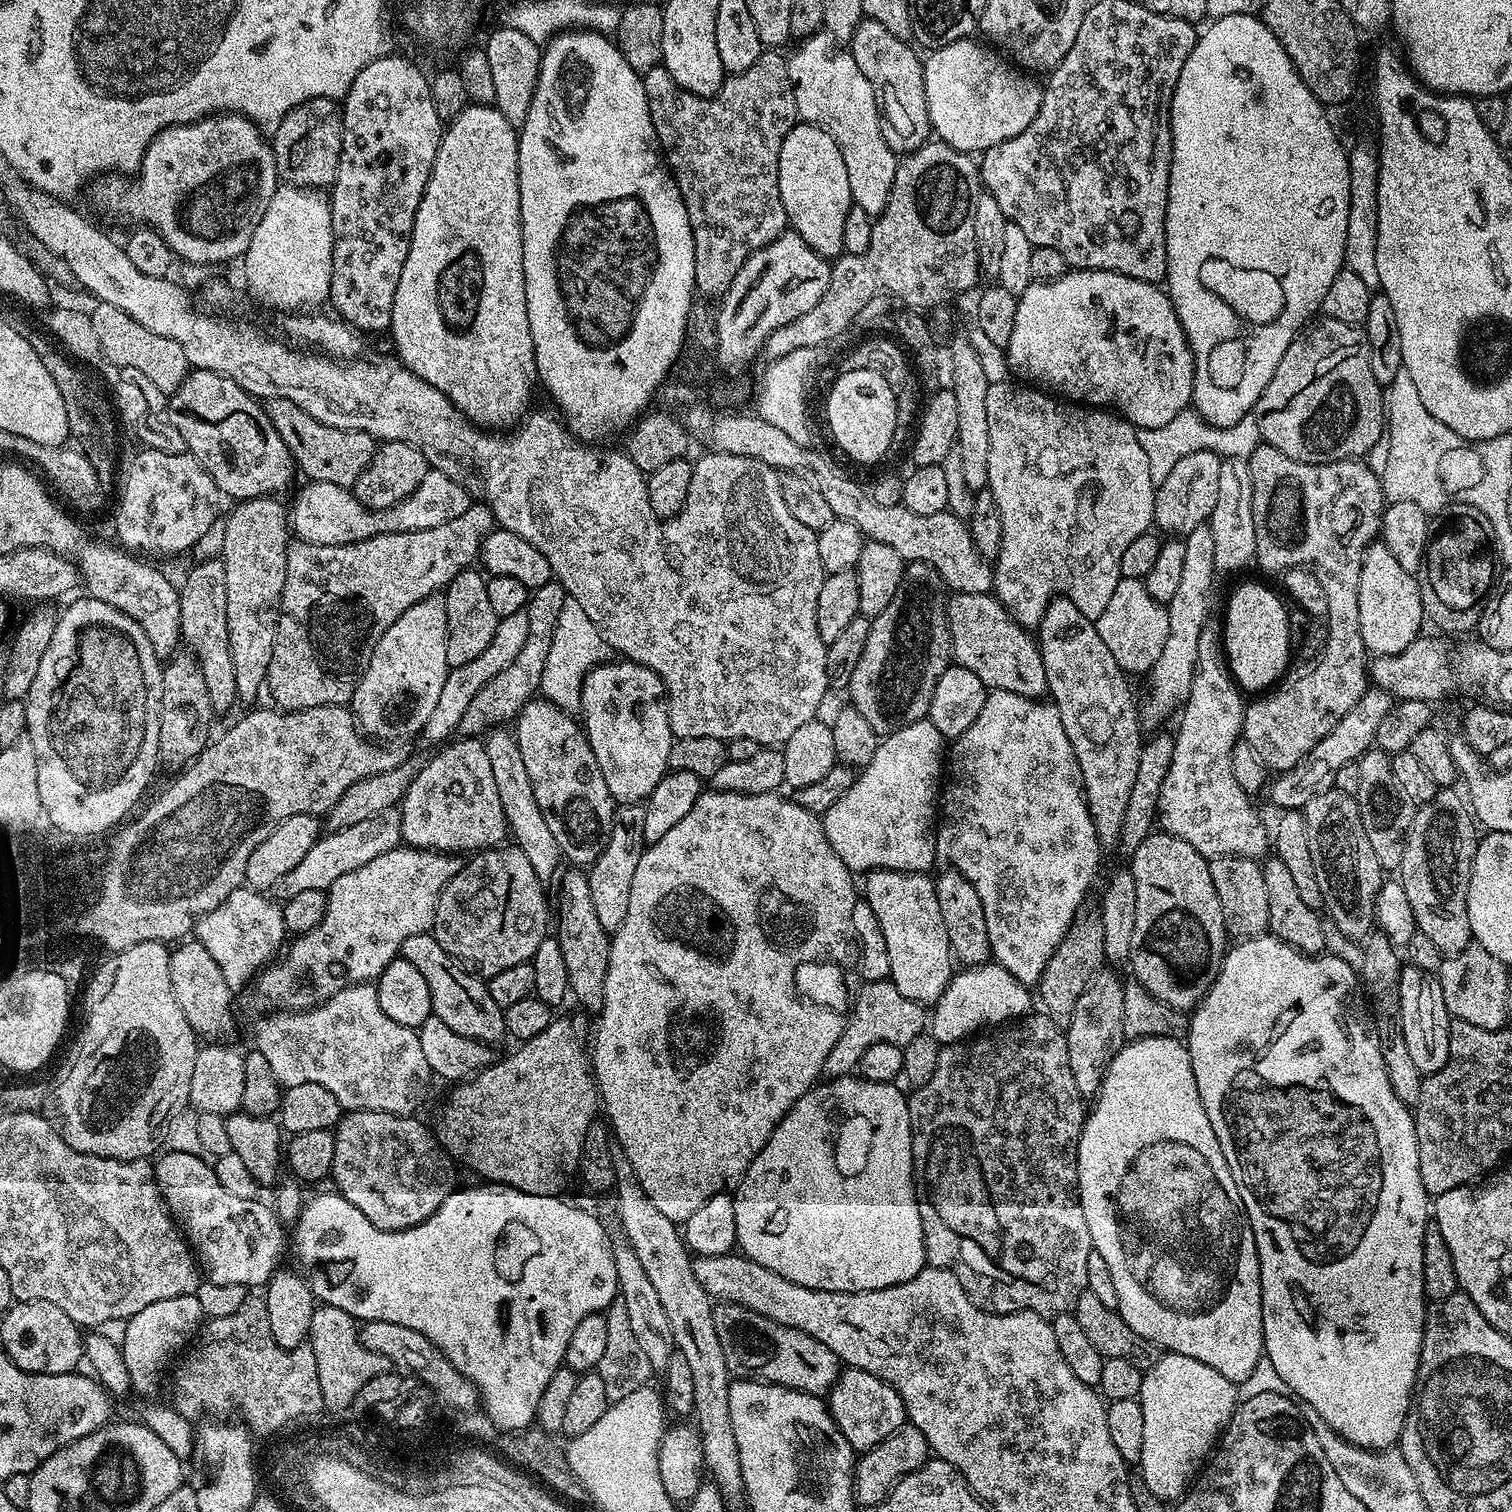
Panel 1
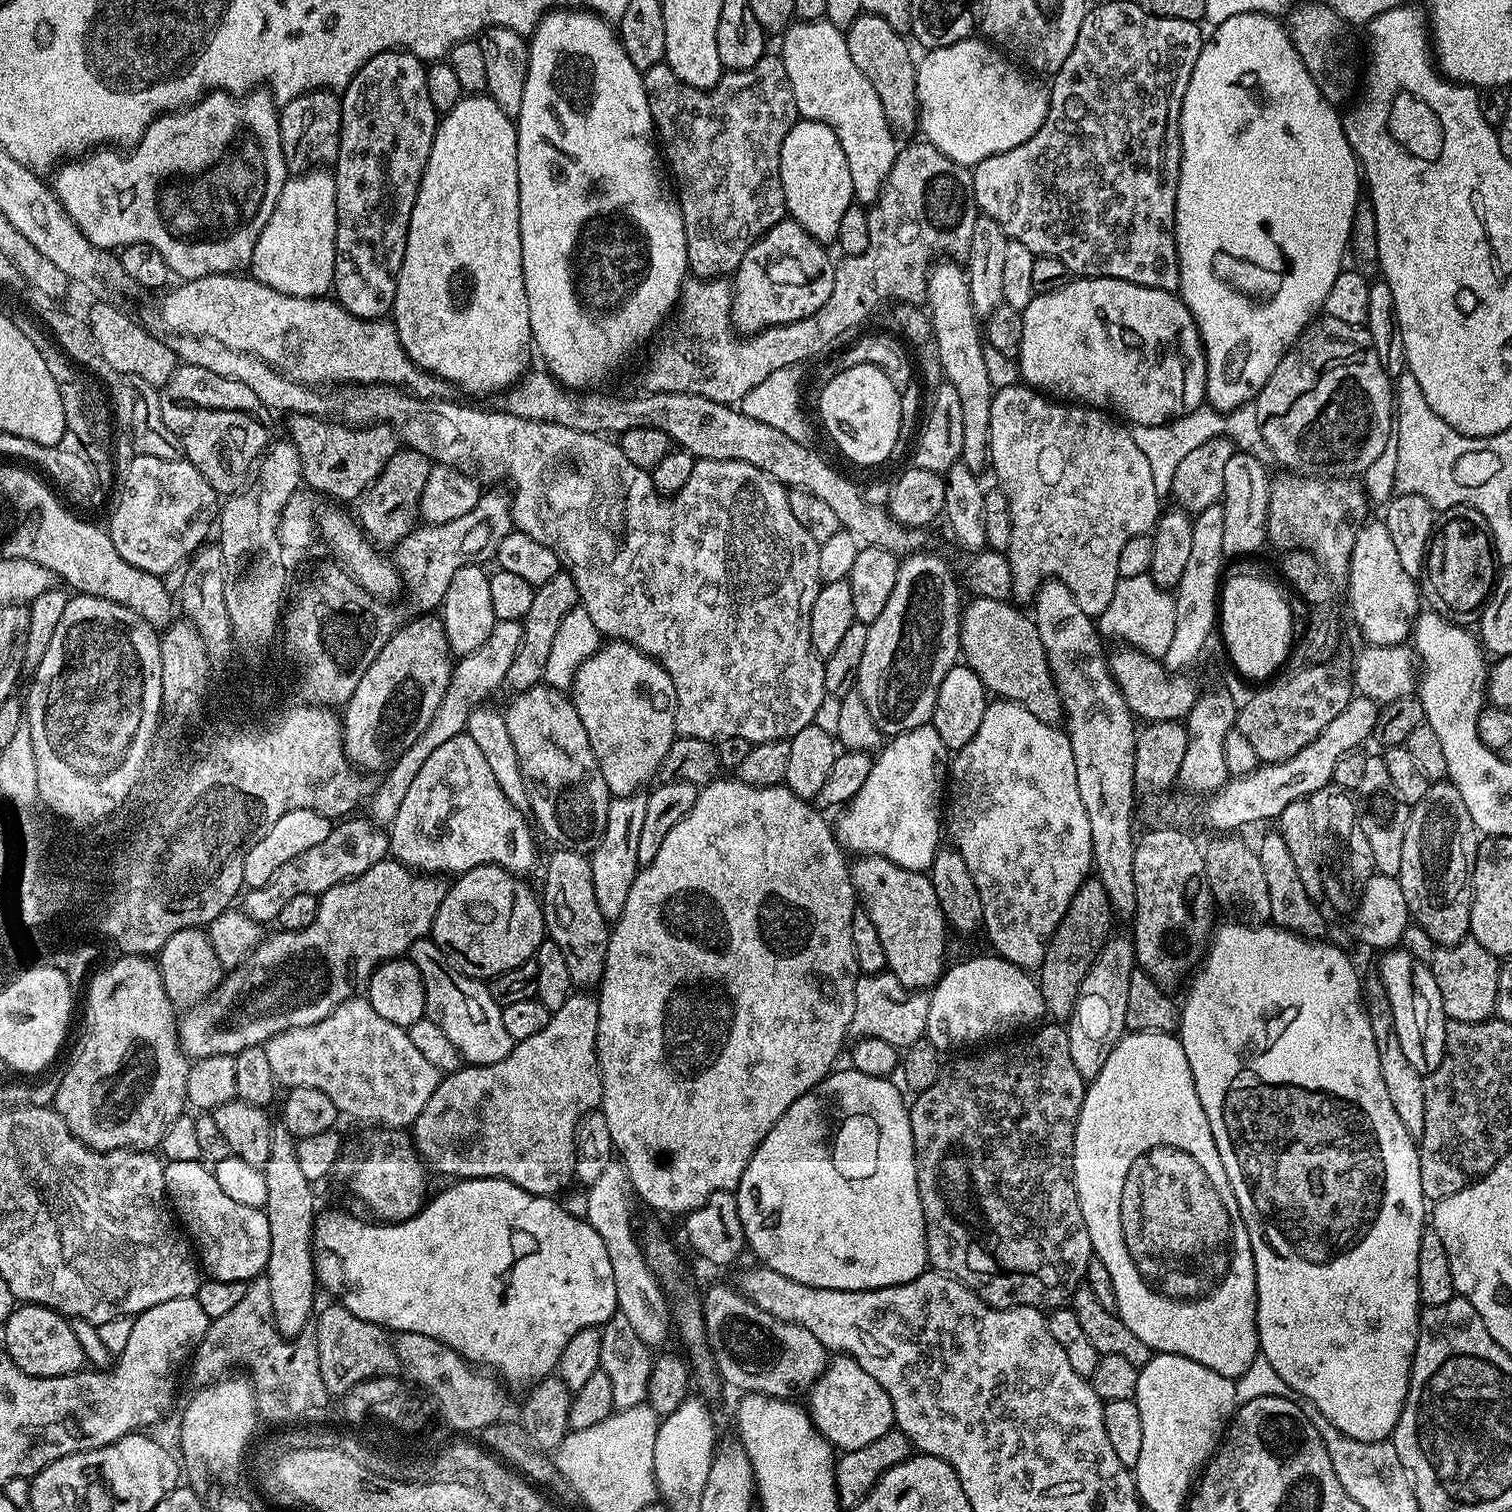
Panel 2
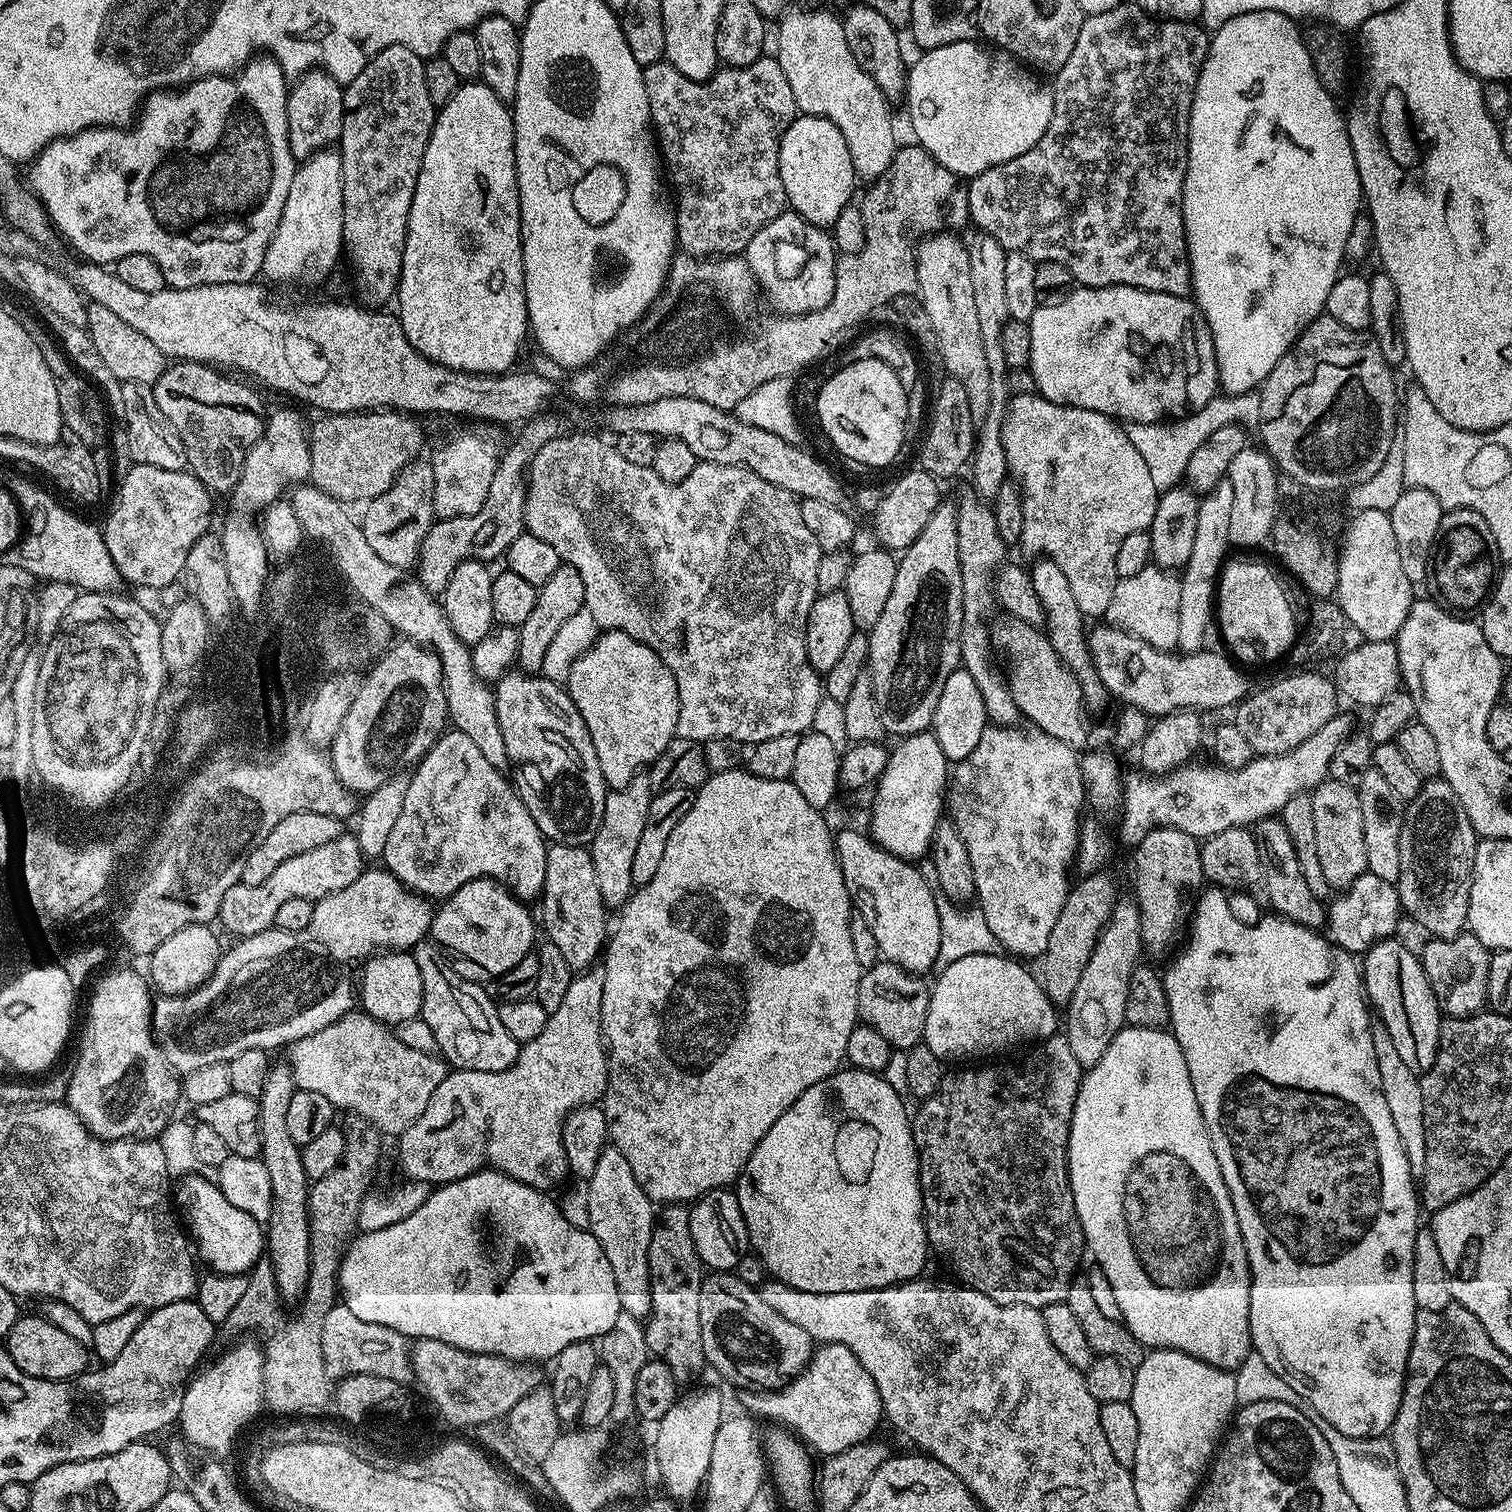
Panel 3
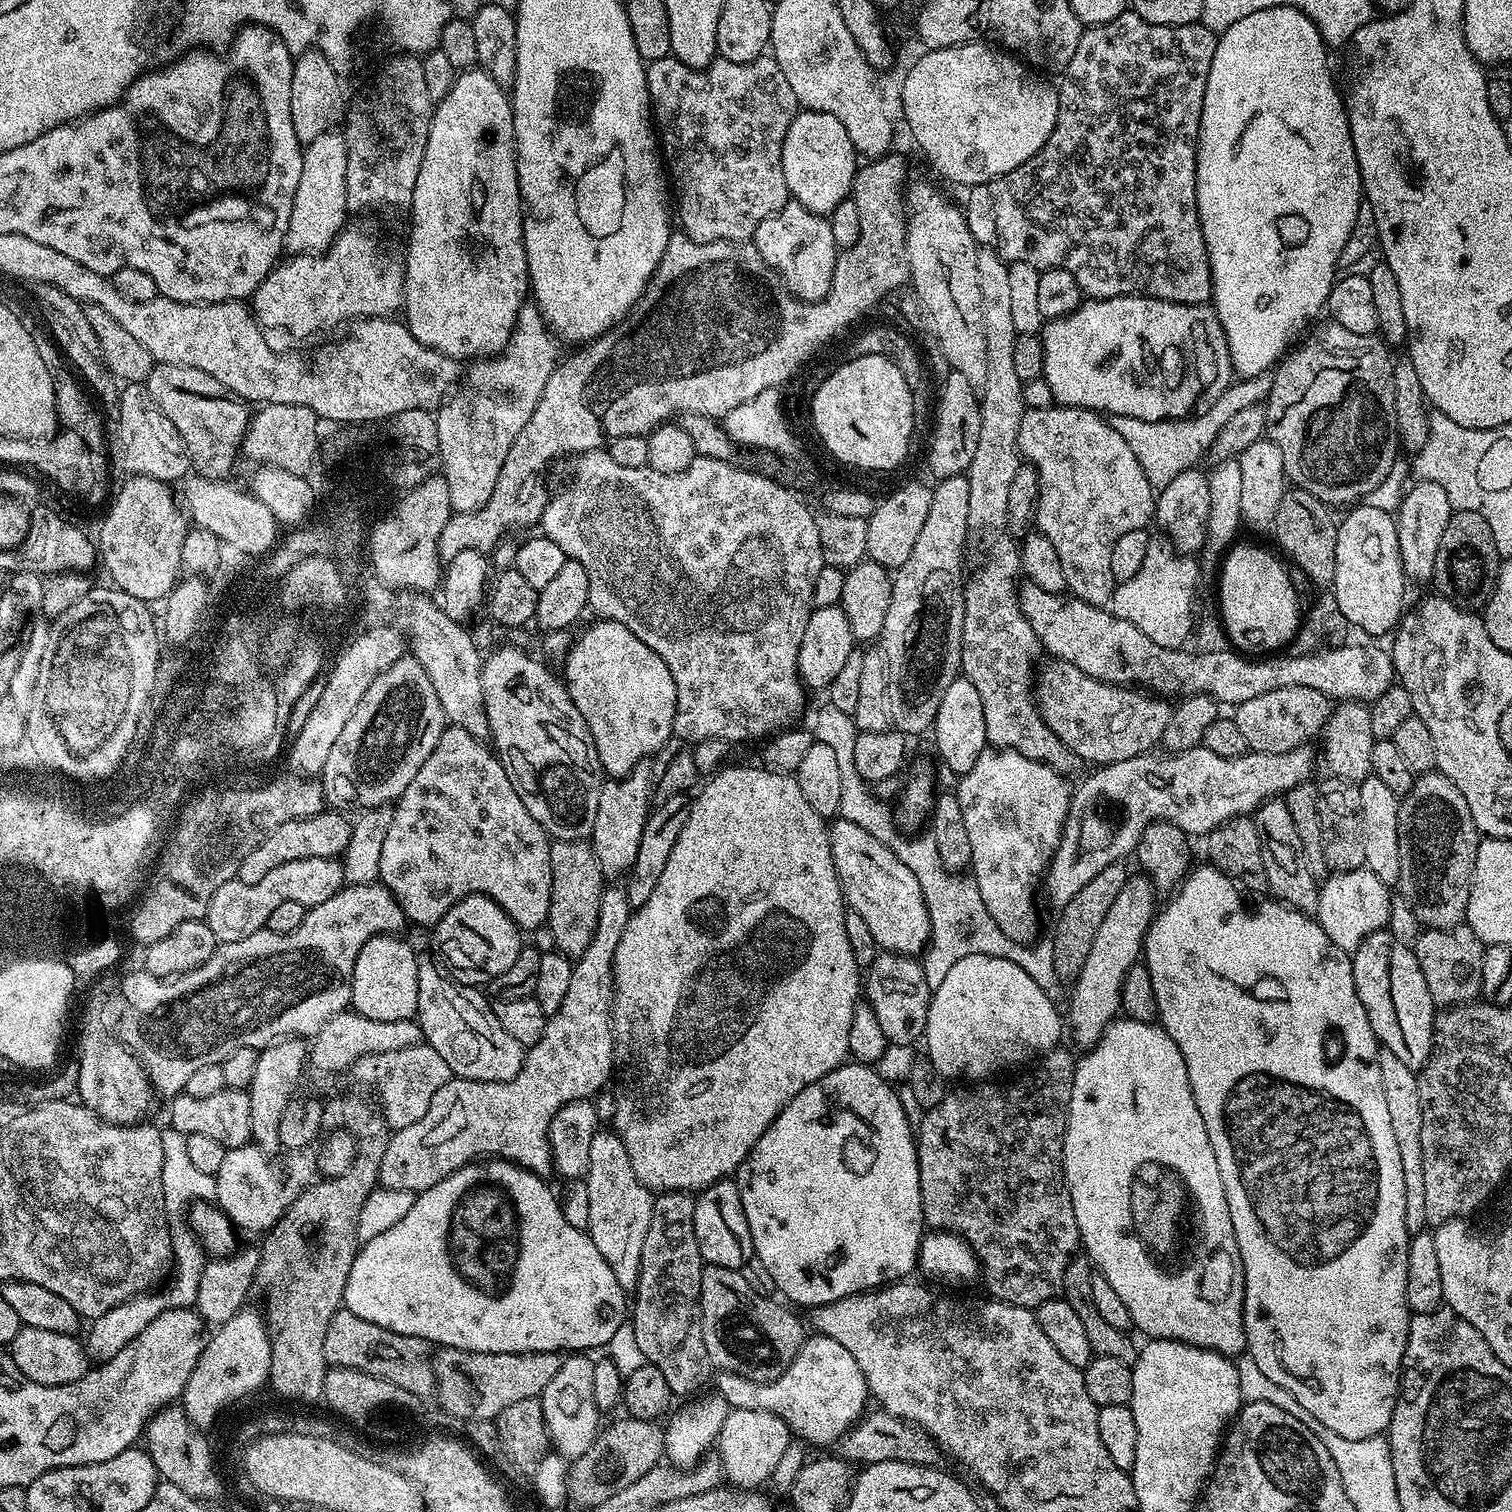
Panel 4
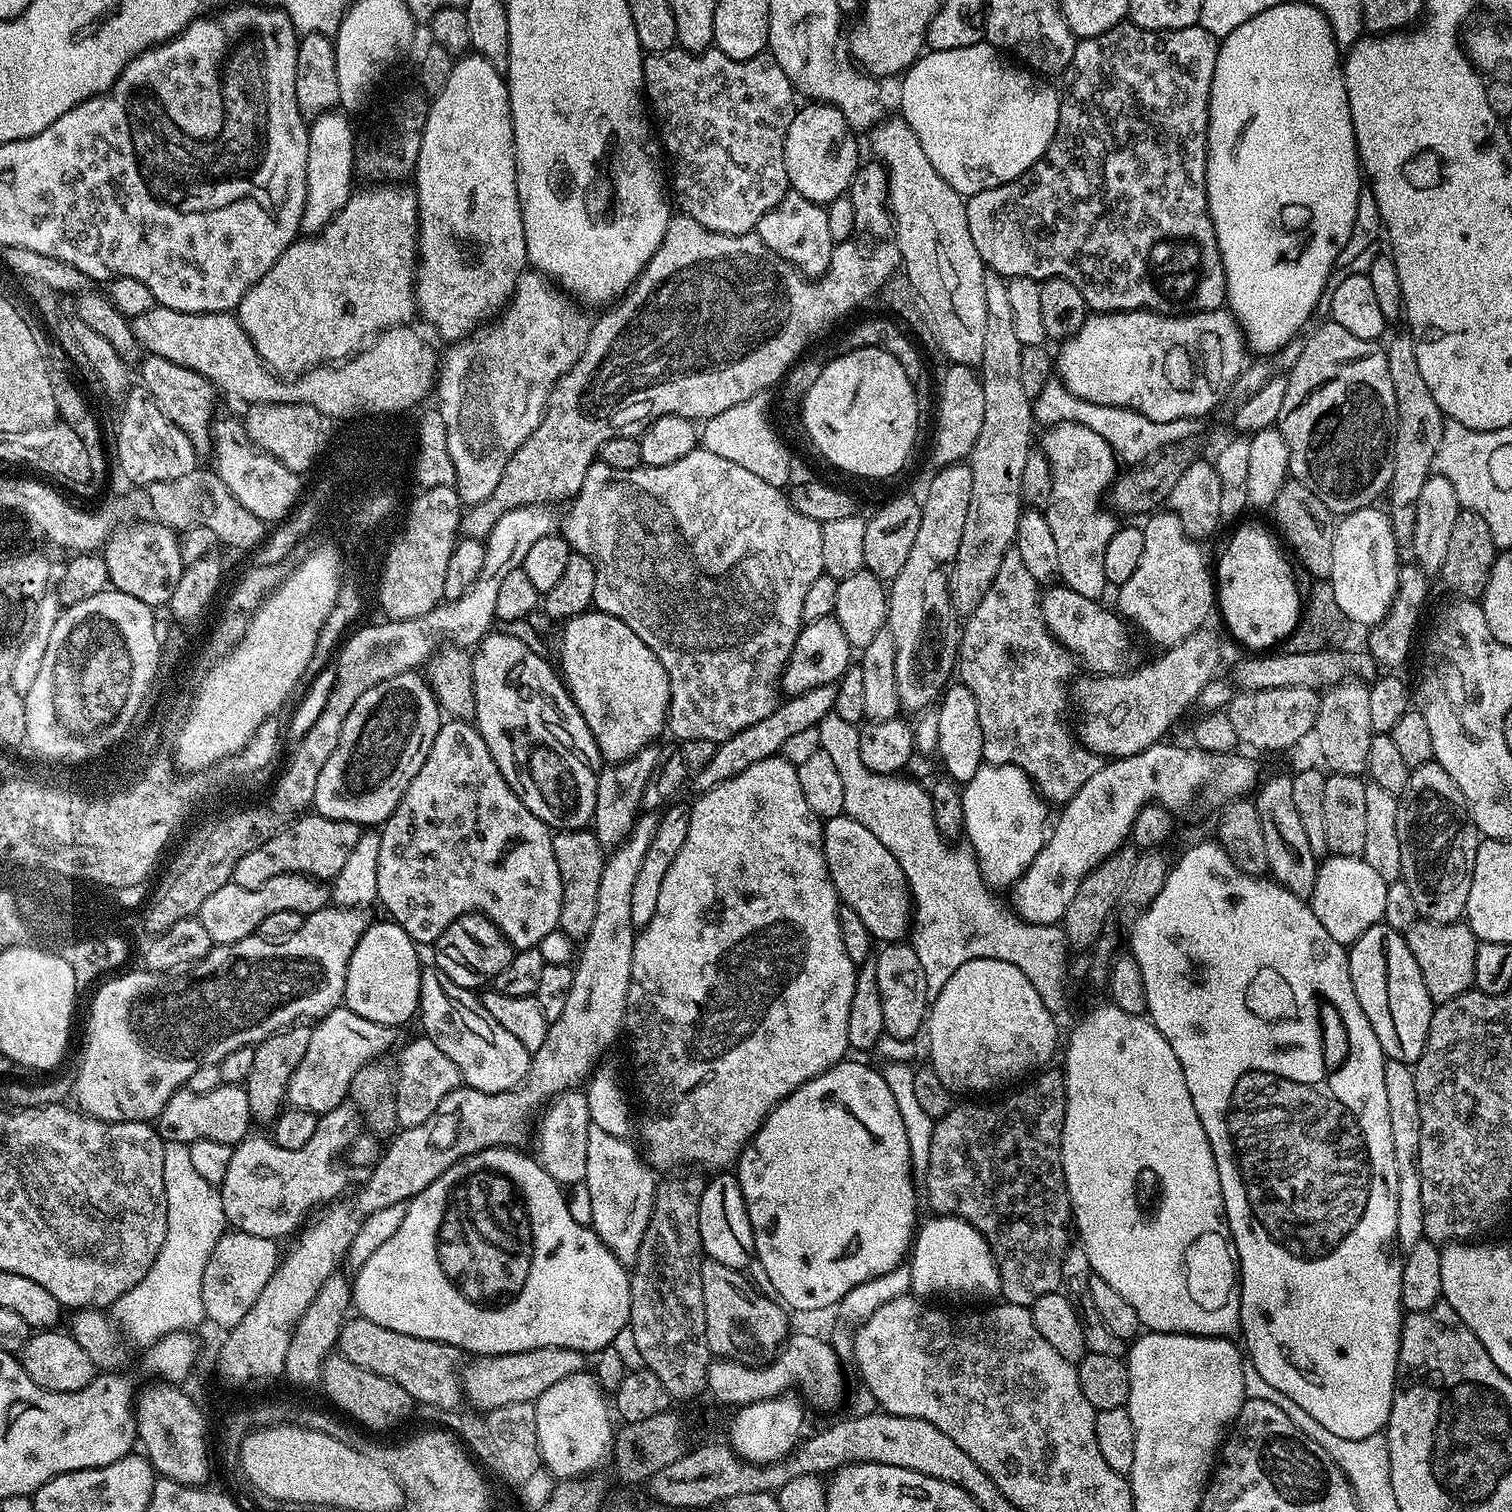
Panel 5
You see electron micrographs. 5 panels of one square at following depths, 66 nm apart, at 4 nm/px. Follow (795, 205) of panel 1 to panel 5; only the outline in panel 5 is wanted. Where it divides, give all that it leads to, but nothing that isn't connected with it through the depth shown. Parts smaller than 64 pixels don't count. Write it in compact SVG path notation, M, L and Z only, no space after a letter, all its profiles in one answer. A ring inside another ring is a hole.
M808 102L797 111L790 122L790 130L784 143L784 161L791 191L802 194L802 198L810 198L815 204L828 205L831 200L845 195L852 187L852 179L856 169L862 163L860 148L856 145L857 133L846 122L846 118L832 104Z

